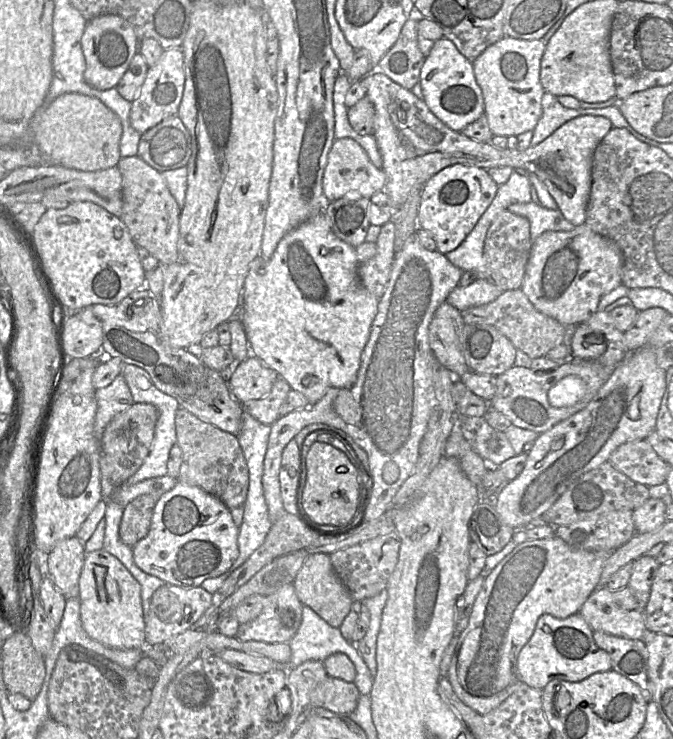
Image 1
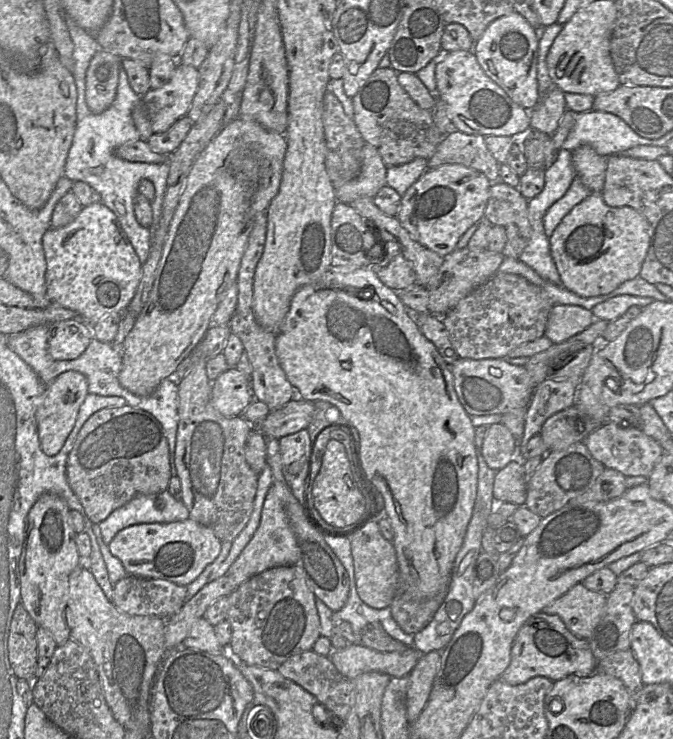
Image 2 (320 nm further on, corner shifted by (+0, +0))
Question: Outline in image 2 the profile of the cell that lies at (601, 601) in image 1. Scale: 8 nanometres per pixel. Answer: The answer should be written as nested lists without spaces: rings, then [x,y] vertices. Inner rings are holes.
[[[579,583],[542,612],[558,615],[572,634],[588,640],[604,615],[606,600],[607,595],[589,590]]]

